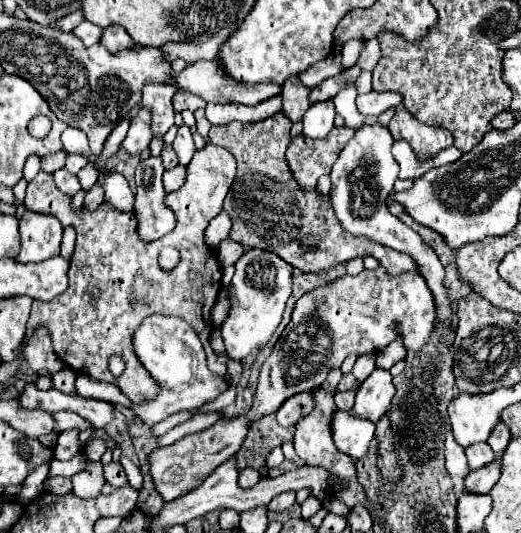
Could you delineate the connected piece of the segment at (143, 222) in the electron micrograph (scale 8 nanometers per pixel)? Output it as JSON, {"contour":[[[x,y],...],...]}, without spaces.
{"contour":[[[146,158],[136,166],[136,204],[134,212],[138,218],[138,236],[144,242],[166,236],[176,226],[176,216],[164,206],[162,188],[162,158]]]}

